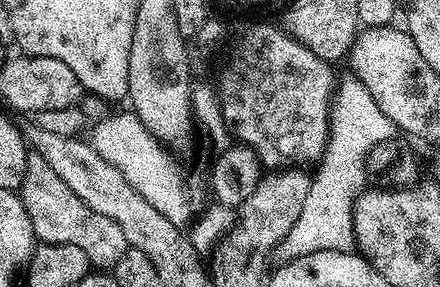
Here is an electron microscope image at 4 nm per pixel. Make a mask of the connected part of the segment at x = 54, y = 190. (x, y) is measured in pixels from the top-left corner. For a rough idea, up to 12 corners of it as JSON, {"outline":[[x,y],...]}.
{"outline":[[31,153],[23,206],[42,243],[73,243],[92,266],[125,255],[121,227],[97,215]]}

